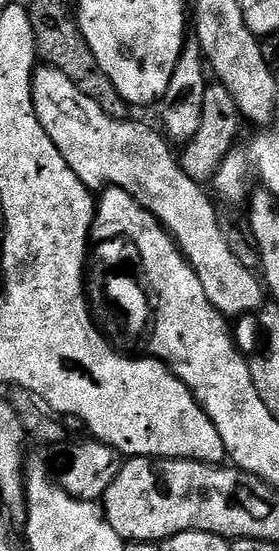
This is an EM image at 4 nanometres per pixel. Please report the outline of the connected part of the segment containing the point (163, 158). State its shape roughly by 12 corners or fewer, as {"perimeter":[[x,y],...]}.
{"perimeter":[[34,71],[36,119],[87,189],[166,228],[212,307],[263,308],[205,188],[157,128]]}

